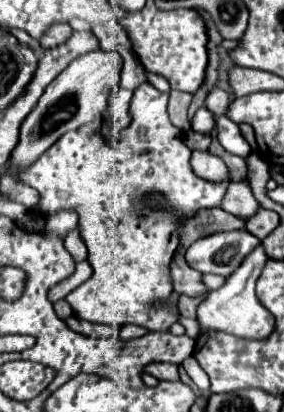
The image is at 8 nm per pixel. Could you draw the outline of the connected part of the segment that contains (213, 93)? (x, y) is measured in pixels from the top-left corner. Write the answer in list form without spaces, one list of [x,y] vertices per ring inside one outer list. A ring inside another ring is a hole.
[[[211,89],[207,99],[205,99],[205,107],[215,113],[215,115],[221,115],[221,113],[227,113],[227,107],[229,107],[229,93],[227,91],[221,91],[221,89]]]

